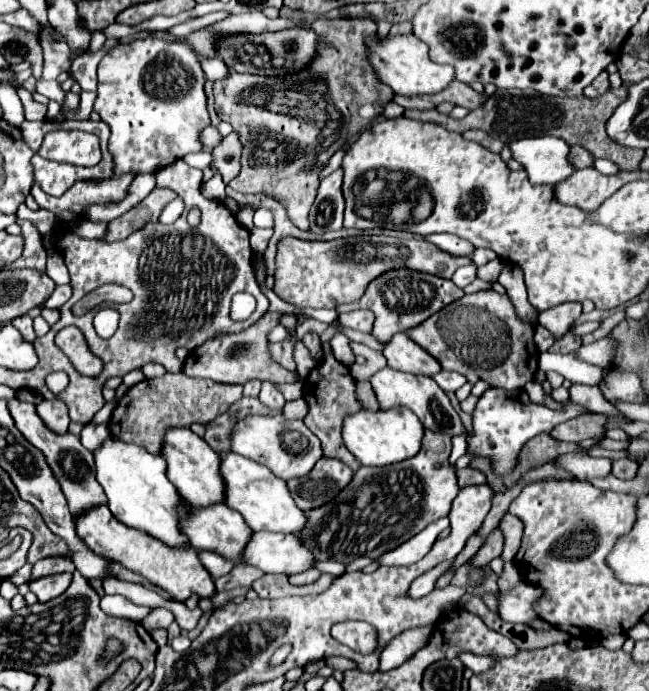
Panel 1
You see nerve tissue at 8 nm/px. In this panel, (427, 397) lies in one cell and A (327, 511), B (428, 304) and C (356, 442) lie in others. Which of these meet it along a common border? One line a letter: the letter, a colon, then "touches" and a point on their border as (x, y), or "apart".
A: touches (438, 433)
B: apart
C: touches (408, 409)

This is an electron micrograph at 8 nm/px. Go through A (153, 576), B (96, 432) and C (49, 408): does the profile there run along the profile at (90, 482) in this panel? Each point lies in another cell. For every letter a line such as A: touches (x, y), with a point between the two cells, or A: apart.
A: touches (89, 508)
B: touches (83, 445)
C: touches (47, 425)

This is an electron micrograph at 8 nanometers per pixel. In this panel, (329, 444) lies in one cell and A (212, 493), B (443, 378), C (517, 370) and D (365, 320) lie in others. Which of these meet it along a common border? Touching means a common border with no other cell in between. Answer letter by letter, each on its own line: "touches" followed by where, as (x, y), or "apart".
A: apart
B: apart
C: apart
D: apart

